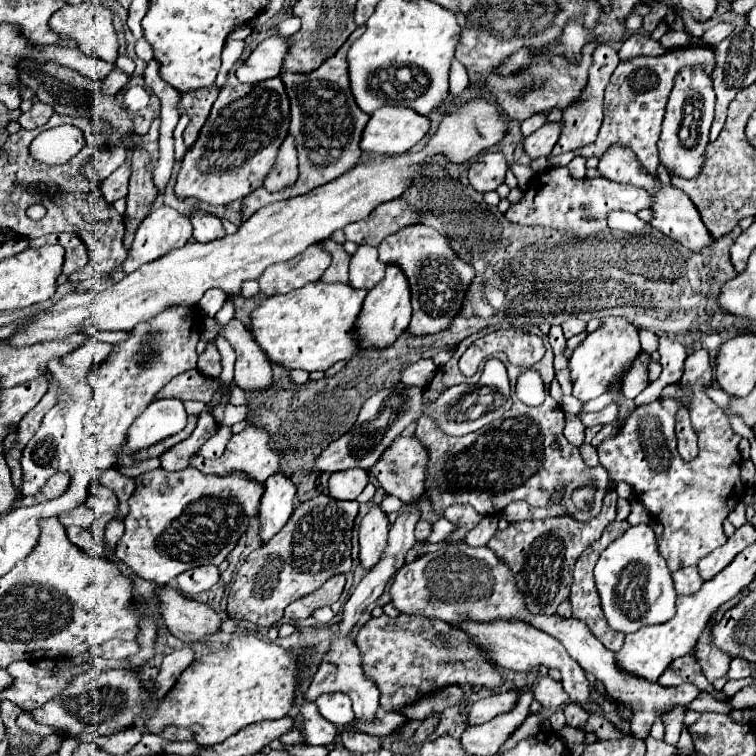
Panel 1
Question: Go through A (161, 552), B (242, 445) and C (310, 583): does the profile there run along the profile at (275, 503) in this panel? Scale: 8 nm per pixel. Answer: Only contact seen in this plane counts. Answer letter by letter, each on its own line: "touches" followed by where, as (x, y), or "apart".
A: touches (259, 501)
B: touches (269, 476)
C: touches (280, 529)

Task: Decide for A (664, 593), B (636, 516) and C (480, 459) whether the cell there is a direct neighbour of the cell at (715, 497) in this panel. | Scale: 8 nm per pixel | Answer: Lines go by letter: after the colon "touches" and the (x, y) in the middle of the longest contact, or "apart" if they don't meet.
A: touches (663, 556)
B: touches (644, 506)
C: touches (606, 471)

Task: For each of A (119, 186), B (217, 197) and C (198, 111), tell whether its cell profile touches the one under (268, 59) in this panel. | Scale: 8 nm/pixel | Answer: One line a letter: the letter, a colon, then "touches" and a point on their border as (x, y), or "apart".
A: apart
B: touches (254, 83)
C: apart

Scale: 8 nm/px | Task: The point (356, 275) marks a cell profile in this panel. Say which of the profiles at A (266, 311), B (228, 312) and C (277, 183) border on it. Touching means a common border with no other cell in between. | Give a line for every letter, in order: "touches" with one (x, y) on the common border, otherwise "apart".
A: touches (357, 289)
B: apart
C: apart

